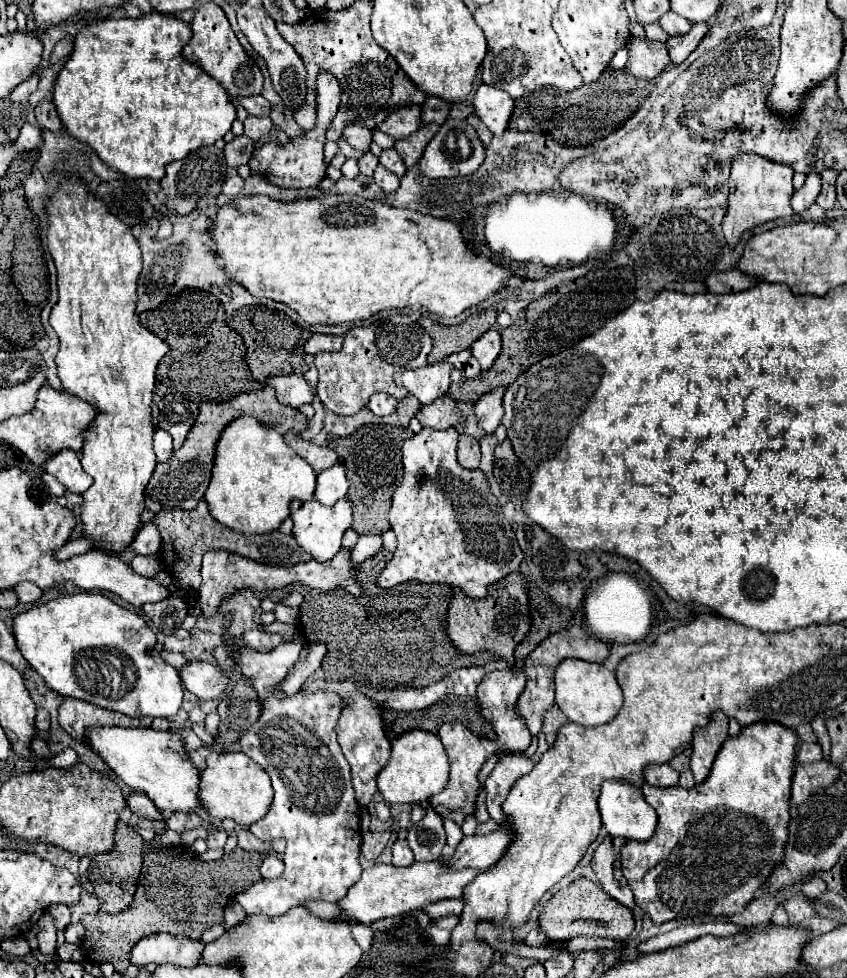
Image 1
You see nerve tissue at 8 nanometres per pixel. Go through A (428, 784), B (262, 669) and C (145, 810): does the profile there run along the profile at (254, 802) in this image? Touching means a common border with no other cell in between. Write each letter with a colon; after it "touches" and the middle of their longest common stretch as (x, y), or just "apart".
A: apart
B: touches (270, 782)
C: apart

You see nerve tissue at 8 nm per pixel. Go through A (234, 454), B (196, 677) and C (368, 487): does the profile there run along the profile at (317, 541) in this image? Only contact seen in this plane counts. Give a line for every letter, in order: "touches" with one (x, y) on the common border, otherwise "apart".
A: touches (296, 499)
B: apart
C: touches (352, 511)

